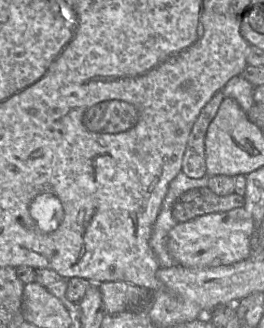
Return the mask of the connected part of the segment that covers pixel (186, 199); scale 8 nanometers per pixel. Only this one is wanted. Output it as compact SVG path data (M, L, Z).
M206 186L183 193L176 200L172 215L177 223L181 223L210 213L230 211L244 204L245 199L242 195L233 192L220 196Z

